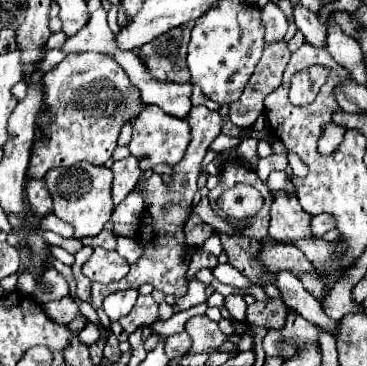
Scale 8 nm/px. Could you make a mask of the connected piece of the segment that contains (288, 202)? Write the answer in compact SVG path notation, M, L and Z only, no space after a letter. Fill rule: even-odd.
M286 190L274 192L270 208L270 230L268 234L276 240L292 242L298 238L312 238L310 234L312 216L298 206L298 198Z

